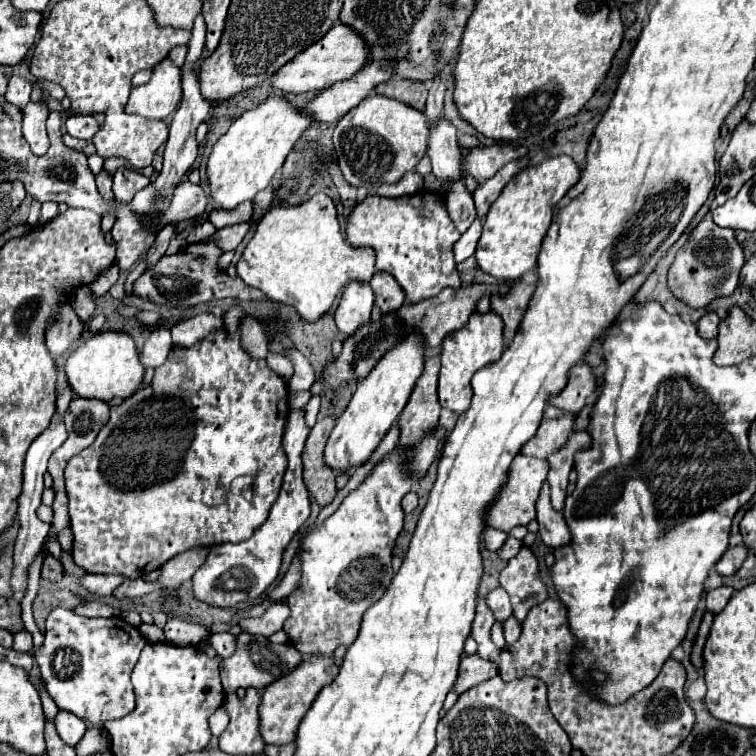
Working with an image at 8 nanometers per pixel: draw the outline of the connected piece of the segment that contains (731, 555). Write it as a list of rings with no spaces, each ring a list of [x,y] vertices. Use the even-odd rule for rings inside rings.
[[[747,546],[729,548],[729,550],[721,556],[721,560],[715,564],[715,570],[717,570],[721,576],[733,576],[733,574],[741,568],[743,560],[747,558],[747,554],[749,554],[749,548],[747,548]]]

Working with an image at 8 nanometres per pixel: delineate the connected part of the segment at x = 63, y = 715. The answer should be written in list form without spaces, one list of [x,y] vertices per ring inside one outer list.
[[[59,710],[59,714],[55,716],[55,728],[57,728],[61,740],[69,746],[75,746],[87,730],[87,726],[81,718],[77,718],[75,714],[63,712],[63,710]]]

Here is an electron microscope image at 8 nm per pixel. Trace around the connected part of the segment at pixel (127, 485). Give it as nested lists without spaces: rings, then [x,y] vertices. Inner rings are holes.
[[[225,328],[211,332],[209,336],[205,336],[203,340],[195,342],[193,346],[185,348],[185,346],[173,346],[169,352],[169,358],[163,366],[155,368],[155,376],[153,382],[147,388],[139,388],[133,396],[129,396],[127,400],[123,400],[121,404],[111,408],[111,420],[101,428],[97,440],[85,448],[83,452],[79,452],[77,456],[73,456],[67,462],[65,468],[65,490],[67,490],[67,498],[69,498],[69,516],[71,516],[71,530],[73,530],[73,560],[77,566],[85,568],[91,574],[121,574],[125,578],[137,578],[143,576],[147,572],[153,572],[157,568],[161,568],[167,560],[171,560],[173,556],[197,548],[197,546],[215,546],[215,544],[225,544],[225,542],[241,542],[241,540],[249,540],[255,532],[255,528],[259,528],[259,524],[263,524],[263,520],[267,520],[267,514],[273,506],[273,502],[279,496],[279,488],[283,482],[283,472],[287,468],[287,456],[281,448],[281,438],[283,438],[283,430],[285,430],[285,422],[289,416],[289,402],[287,402],[287,382],[273,372],[267,366],[265,358],[253,358],[243,346],[241,346],[241,328],[237,328],[235,332],[229,332]],[[237,476],[251,476],[253,478],[253,498],[245,500],[241,496],[235,496],[229,492],[229,486],[233,482],[233,478]]]

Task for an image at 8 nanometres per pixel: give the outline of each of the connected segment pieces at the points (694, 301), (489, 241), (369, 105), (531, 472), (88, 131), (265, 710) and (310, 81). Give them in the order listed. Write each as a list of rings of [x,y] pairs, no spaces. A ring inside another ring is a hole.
[[[705,216],[695,230],[691,230],[687,242],[675,256],[667,274],[667,286],[673,296],[691,308],[705,308],[719,296],[729,296],[739,286],[739,272],[745,264],[745,252],[737,242],[735,230],[719,228],[711,216]]]
[[[569,156],[547,158],[537,166],[521,170],[491,204],[483,222],[483,234],[477,244],[477,266],[497,280],[517,280],[537,264],[541,240],[549,230],[553,206],[577,184],[581,176],[579,166]]]
[[[371,94],[359,106],[349,110],[335,126],[333,144],[339,158],[339,168],[345,180],[359,188],[379,188],[381,184],[395,184],[407,172],[415,172],[417,162],[427,150],[427,116],[403,102],[387,96]]]
[[[519,454],[515,458],[515,462],[511,464],[509,478],[507,478],[497,502],[491,506],[491,510],[487,514],[487,524],[497,528],[497,530],[511,532],[517,526],[527,526],[531,520],[535,520],[535,504],[537,504],[539,492],[543,488],[543,482],[547,480],[547,474],[549,474],[549,462],[547,460],[527,458],[527,456]]]
[[[69,116],[65,128],[73,138],[91,140],[93,134],[99,130],[99,124],[93,120],[93,116]]]
[[[307,656],[307,658],[303,658],[303,664],[299,664],[299,668],[295,668],[295,672],[289,672],[287,676],[281,676],[279,680],[275,680],[275,684],[269,684],[263,690],[261,706],[259,706],[263,740],[267,744],[289,744],[289,742],[293,742],[295,736],[297,736],[297,728],[299,728],[305,712],[313,704],[315,696],[319,694],[319,690],[325,684],[333,682],[337,672],[339,672],[339,666],[335,664],[333,658]]]
[[[335,24],[325,38],[303,50],[291,64],[285,64],[273,78],[273,86],[279,88],[283,94],[303,94],[303,92],[321,92],[323,88],[329,88],[331,84],[337,84],[339,80],[349,80],[355,76],[355,72],[363,70],[371,62],[371,52],[367,52],[367,44],[363,44],[363,38],[355,34],[353,28],[347,28],[347,24]]]

